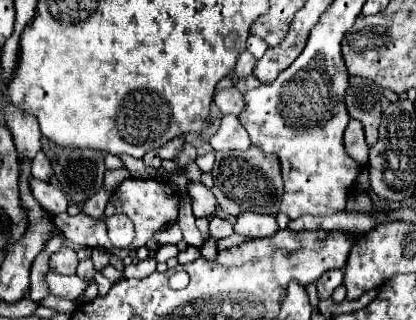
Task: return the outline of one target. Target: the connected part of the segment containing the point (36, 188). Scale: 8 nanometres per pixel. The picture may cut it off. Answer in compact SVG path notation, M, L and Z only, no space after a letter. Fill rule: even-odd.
M30 177L28 183L30 183L30 191L32 191L34 199L40 203L42 209L50 211L52 215L66 211L68 201L66 201L64 193L58 187L54 187L50 181L40 181L36 177Z

